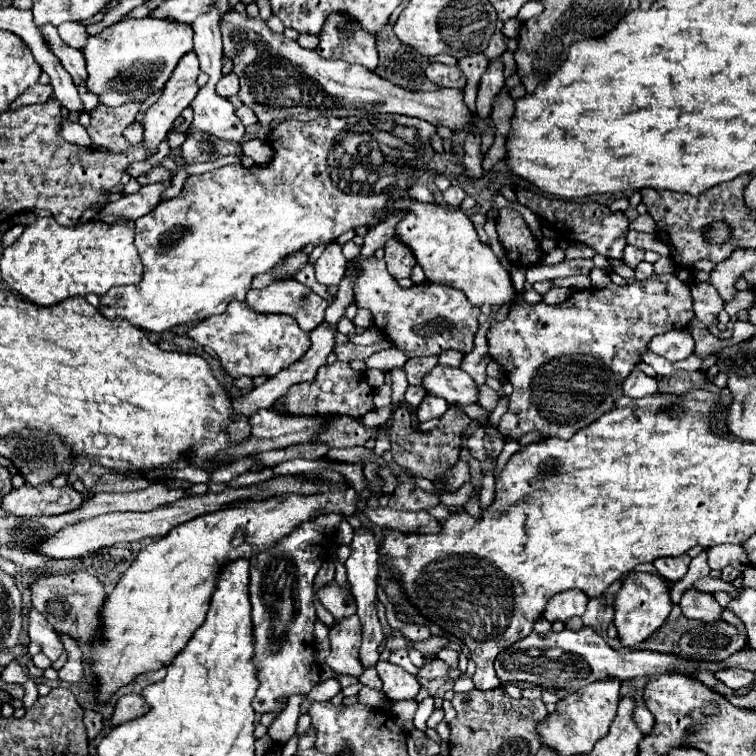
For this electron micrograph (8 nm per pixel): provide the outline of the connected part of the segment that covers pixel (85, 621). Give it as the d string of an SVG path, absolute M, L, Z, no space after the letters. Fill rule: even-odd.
M84 570L64 572L64 574L46 574L36 578L30 584L32 606L56 628L60 634L68 634L78 642L92 644L100 632L100 608L104 602L104 586L98 578L90 576Z

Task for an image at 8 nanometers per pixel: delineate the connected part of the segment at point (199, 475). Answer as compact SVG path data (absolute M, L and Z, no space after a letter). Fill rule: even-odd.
M186 466L184 470L174 472L174 478L178 478L178 480L188 480L188 482L194 482L194 484L198 484L198 482L210 484L210 472L198 468L198 466Z

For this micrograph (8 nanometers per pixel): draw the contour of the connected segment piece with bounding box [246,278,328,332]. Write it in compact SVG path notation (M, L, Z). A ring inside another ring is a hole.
M294 278L276 280L264 290L250 290L246 302L256 312L290 314L304 332L312 332L320 320L324 320L324 310L328 306L324 298Z

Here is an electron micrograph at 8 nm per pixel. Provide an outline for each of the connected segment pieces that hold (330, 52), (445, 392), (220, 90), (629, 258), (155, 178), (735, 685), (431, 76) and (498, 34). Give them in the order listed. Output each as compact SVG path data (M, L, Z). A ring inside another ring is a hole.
M336 12L328 16L318 38L320 44L316 52L320 52L320 56L340 58L348 64L362 64L368 70L378 68L376 36L364 32L364 28L360 28L360 24L356 24L348 14Z
M434 366L424 378L422 388L428 394L442 396L448 404L476 404L478 388L474 380L460 368Z
M234 72L228 74L228 76L224 76L224 78L216 84L216 94L218 94L218 96L224 96L224 98L232 98L232 96L238 94L238 78L236 78Z
M626 246L624 250L624 256L622 256L622 262L624 266L630 266L634 268L638 262L644 260L644 250L638 250L638 248L632 248L632 246Z
M158 164L158 166L154 166L152 170L148 170L146 174L142 174L136 180L138 180L140 186L146 186L146 184L152 184L152 182L168 182L172 176L174 176L174 170L164 168L162 164Z
M724 669L714 674L717 679L731 689L738 689L754 681L754 672L743 669Z
M430 64L426 68L426 76L430 82L444 86L444 88L458 88L464 90L466 78L458 66L446 66L446 64Z
M498 20L498 22L496 22L496 32L494 32L494 36L492 36L492 40L490 40L488 48L484 50L484 54L488 56L488 60L498 58L502 52L506 52L506 42L504 42L502 26L504 26L504 22L502 22L502 20Z

